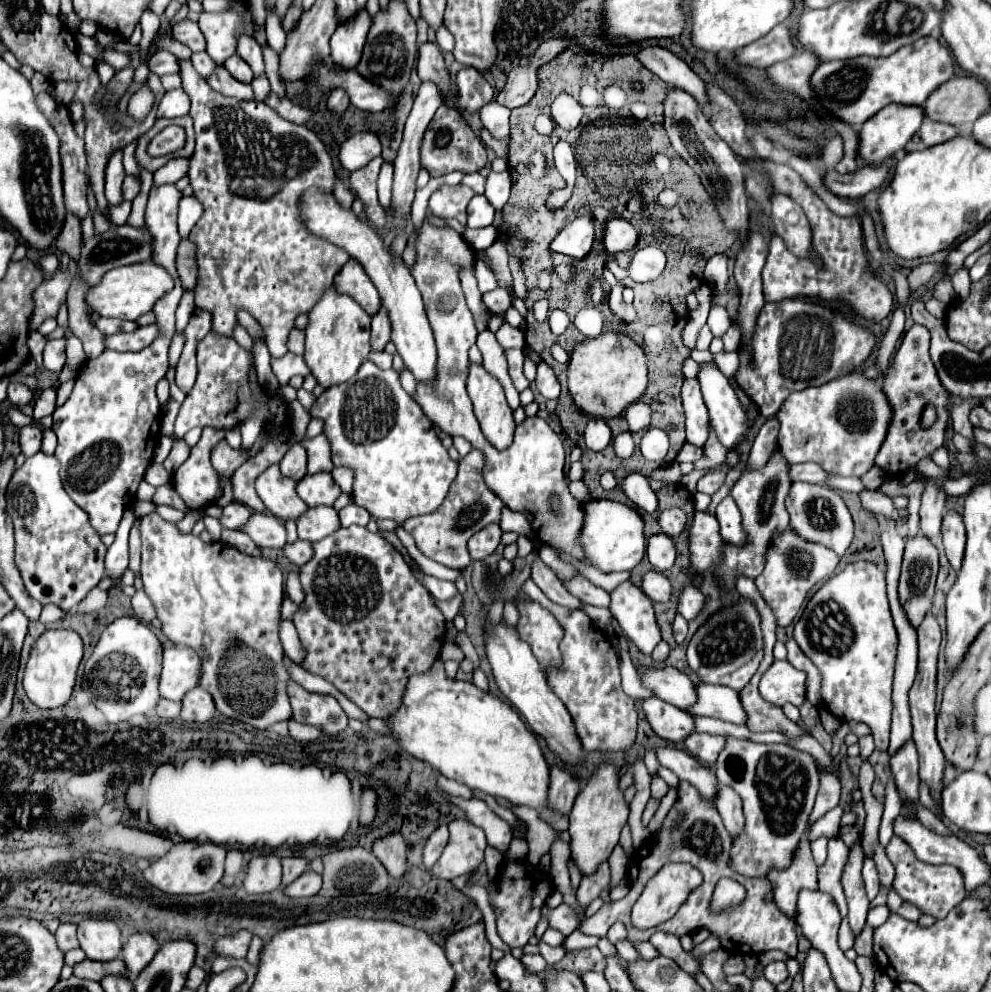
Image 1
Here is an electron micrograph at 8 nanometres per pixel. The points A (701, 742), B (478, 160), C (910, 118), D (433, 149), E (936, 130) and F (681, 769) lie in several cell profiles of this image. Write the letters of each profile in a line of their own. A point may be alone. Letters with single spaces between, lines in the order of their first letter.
A
B D
C
E
F

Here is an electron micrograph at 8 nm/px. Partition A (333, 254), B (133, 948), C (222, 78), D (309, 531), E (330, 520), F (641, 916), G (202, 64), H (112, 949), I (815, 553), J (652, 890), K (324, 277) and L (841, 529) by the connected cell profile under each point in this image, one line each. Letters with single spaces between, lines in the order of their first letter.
A K
B
C
D E
F J
G
H
I
L

